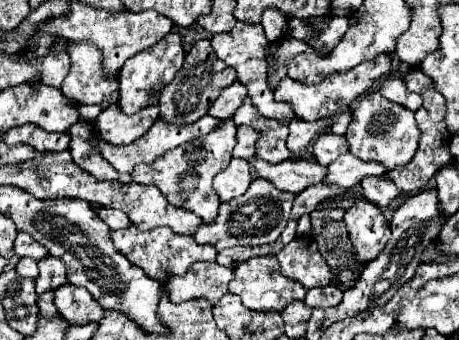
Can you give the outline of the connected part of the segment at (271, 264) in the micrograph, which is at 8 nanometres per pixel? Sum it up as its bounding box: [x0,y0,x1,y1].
[229,255,307,311]

